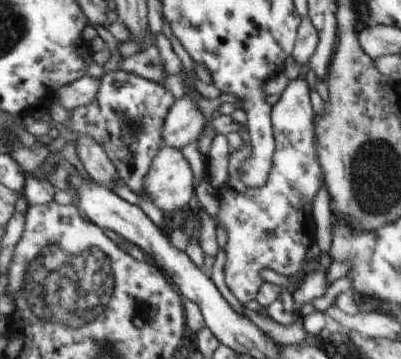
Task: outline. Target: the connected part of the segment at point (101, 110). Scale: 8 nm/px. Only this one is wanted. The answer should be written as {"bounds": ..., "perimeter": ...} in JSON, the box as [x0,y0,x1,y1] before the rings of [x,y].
{"bounds":[69,69,175,196],"perimeter":[[[122,69],[106,72],[99,79],[99,92],[91,104],[69,111],[69,128],[98,142],[115,166],[119,177],[139,196],[145,194],[143,184],[153,158],[163,147],[161,132],[165,116],[175,102],[175,96],[158,82]]]}

